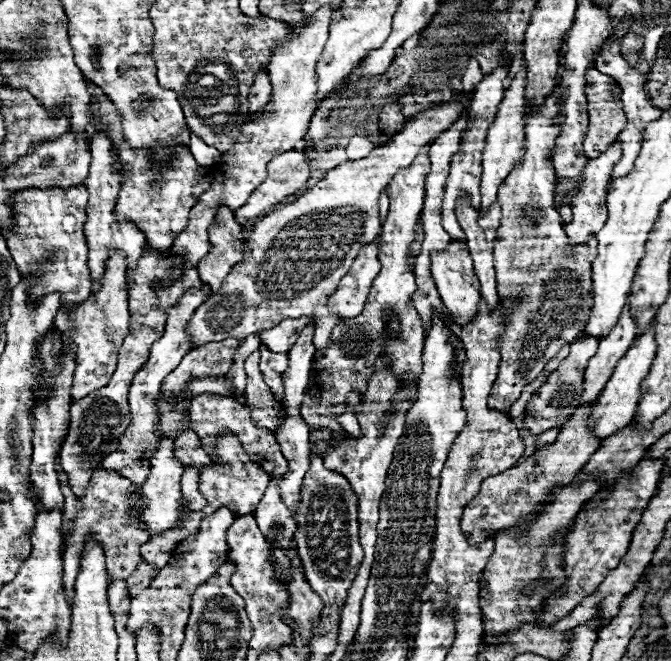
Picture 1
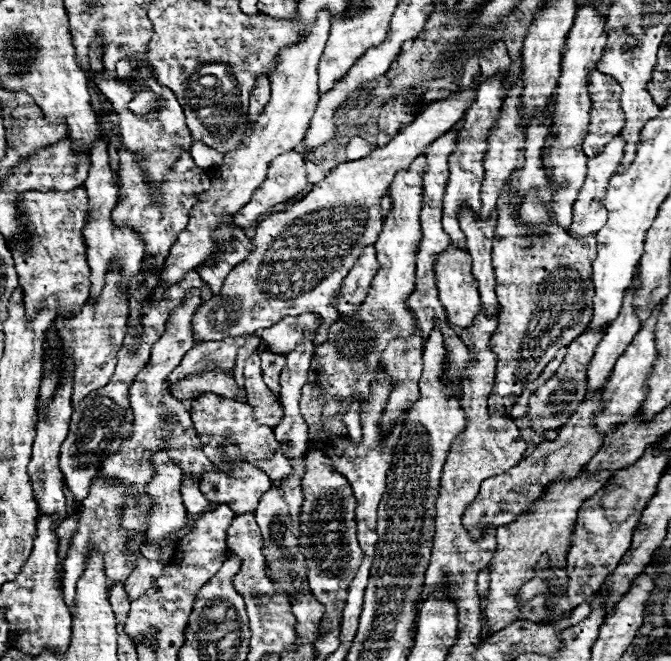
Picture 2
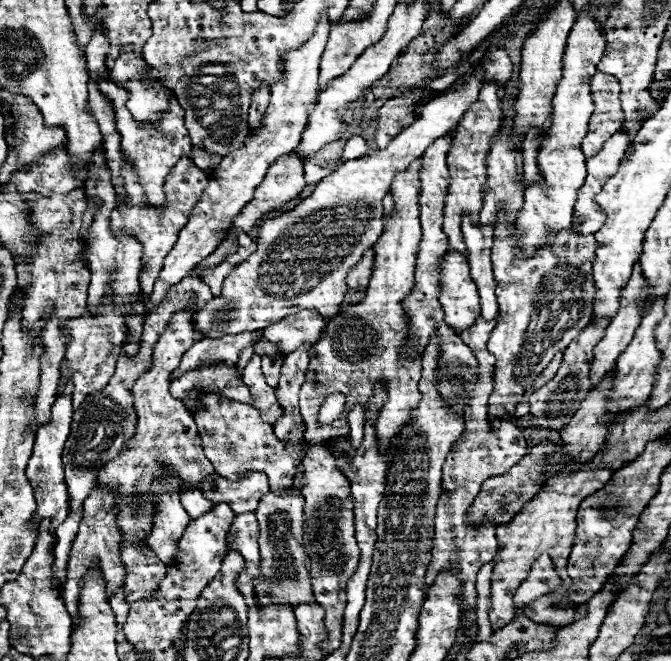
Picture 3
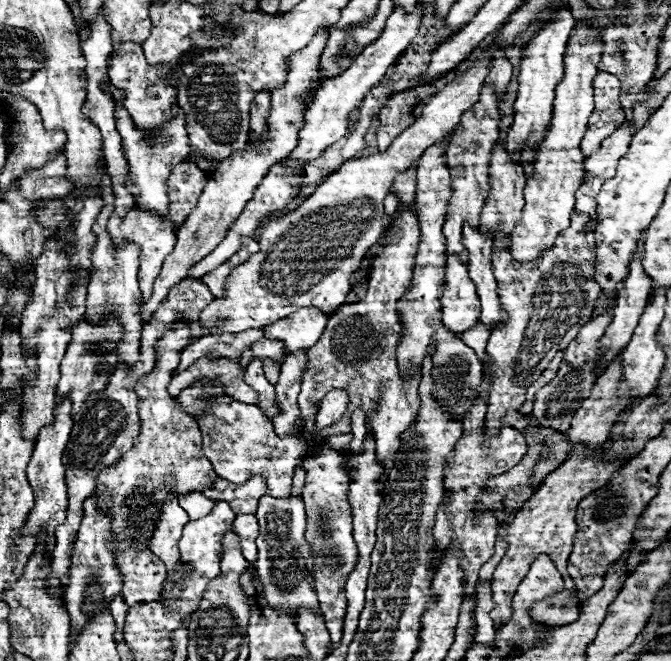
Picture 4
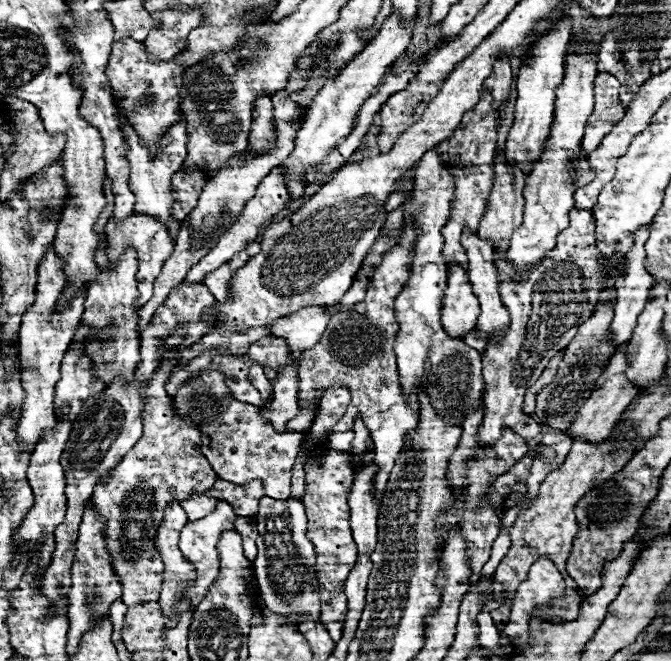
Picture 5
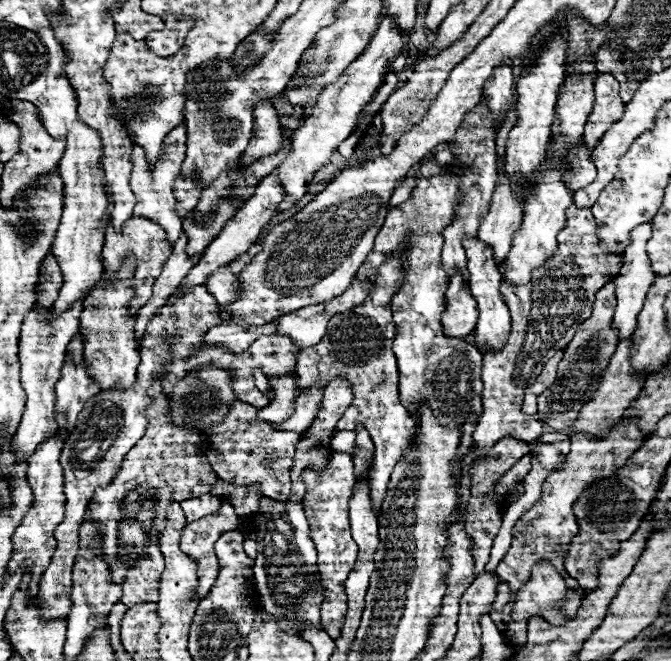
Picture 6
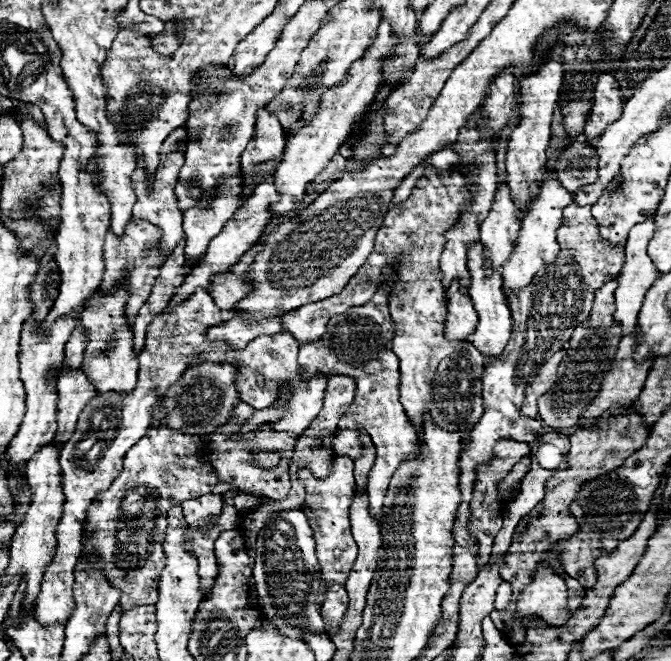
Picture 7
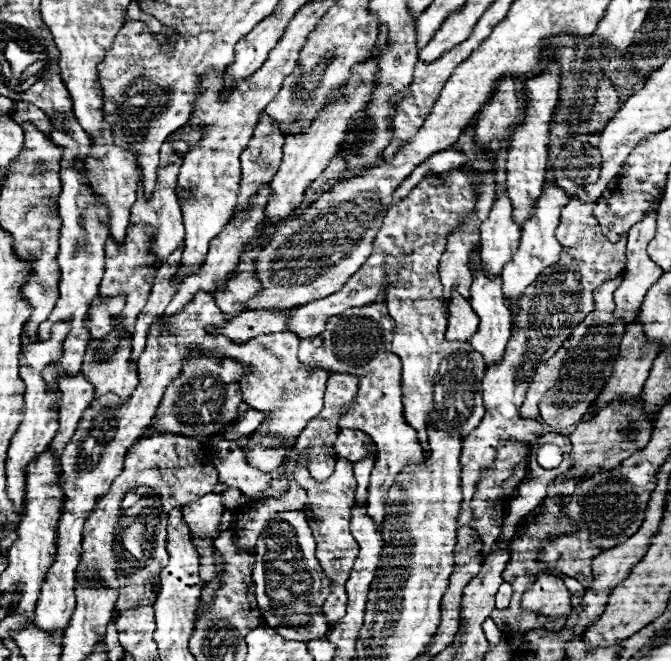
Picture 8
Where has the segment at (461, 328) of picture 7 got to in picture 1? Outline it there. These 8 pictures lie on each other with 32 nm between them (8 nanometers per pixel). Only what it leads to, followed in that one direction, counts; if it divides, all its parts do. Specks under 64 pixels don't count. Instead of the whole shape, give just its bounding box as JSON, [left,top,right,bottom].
[432,240,480,326]

